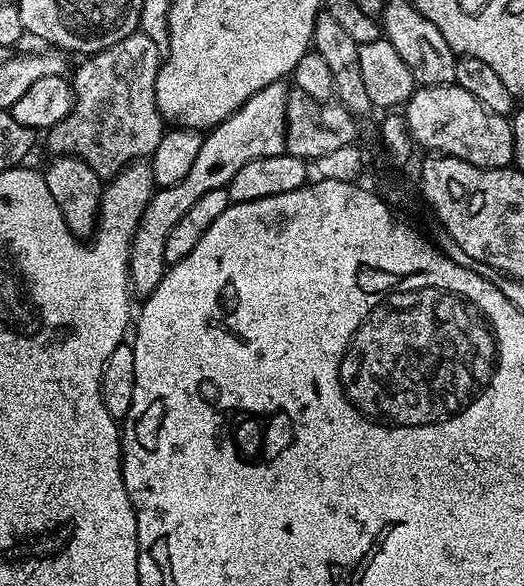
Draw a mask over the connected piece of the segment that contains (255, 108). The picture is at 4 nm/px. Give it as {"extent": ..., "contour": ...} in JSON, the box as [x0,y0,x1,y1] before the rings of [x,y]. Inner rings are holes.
{"extent":[130,81,291,296],"contour":[[[279,81],[260,89],[236,113],[232,113],[223,123],[209,128],[205,132],[200,153],[196,153],[196,161],[192,161],[192,169],[188,169],[188,177],[175,187],[163,187],[155,190],[154,196],[148,201],[144,213],[134,230],[130,242],[130,286],[139,296],[151,295],[160,285],[162,276],[168,270],[164,257],[164,241],[168,241],[168,233],[172,233],[172,225],[204,197],[211,189],[229,188],[230,182],[240,173],[244,165],[257,159],[267,159],[280,155],[286,149],[286,110],[288,97],[291,93],[289,86]]]}

